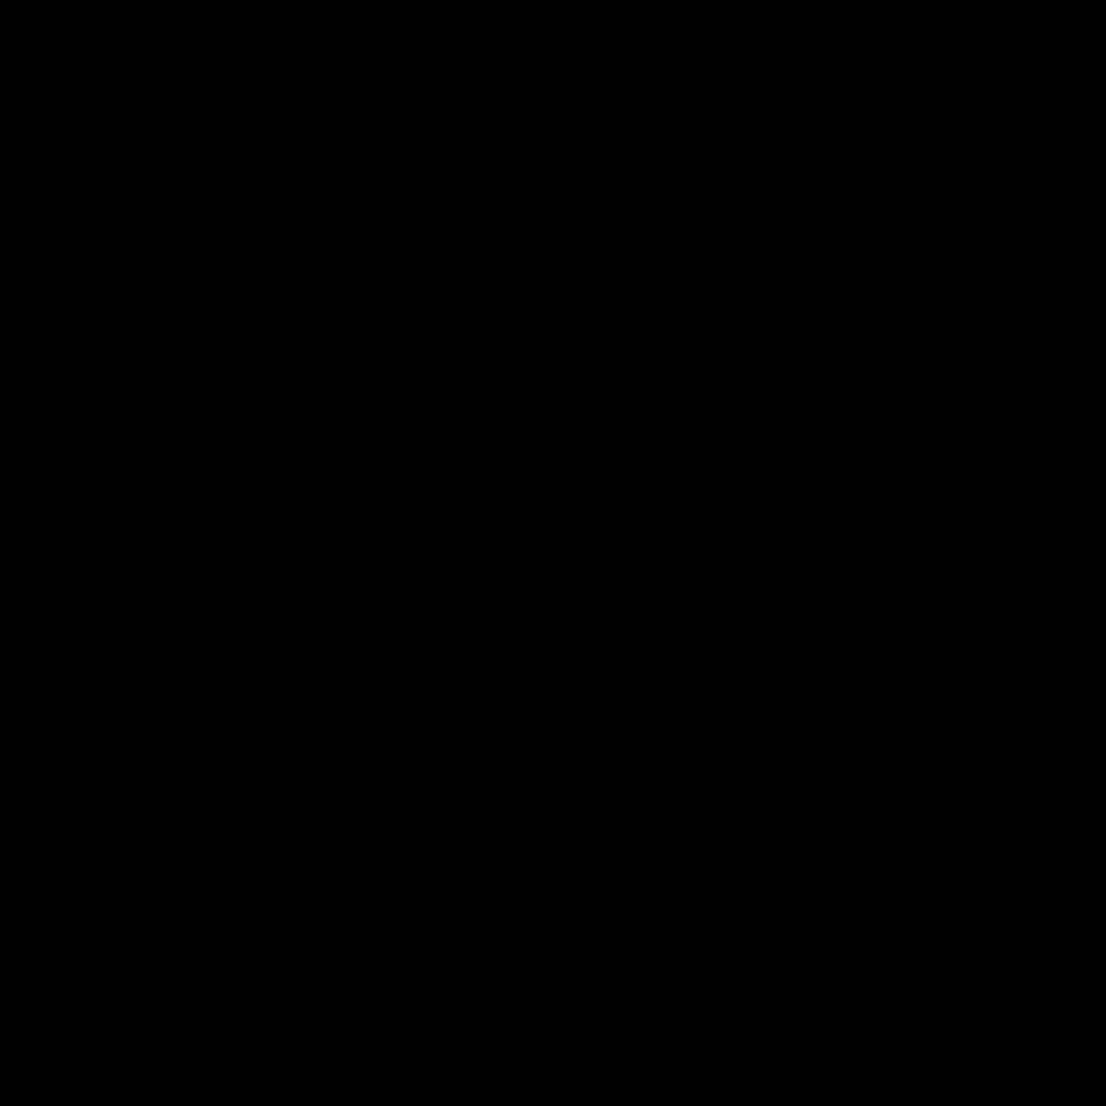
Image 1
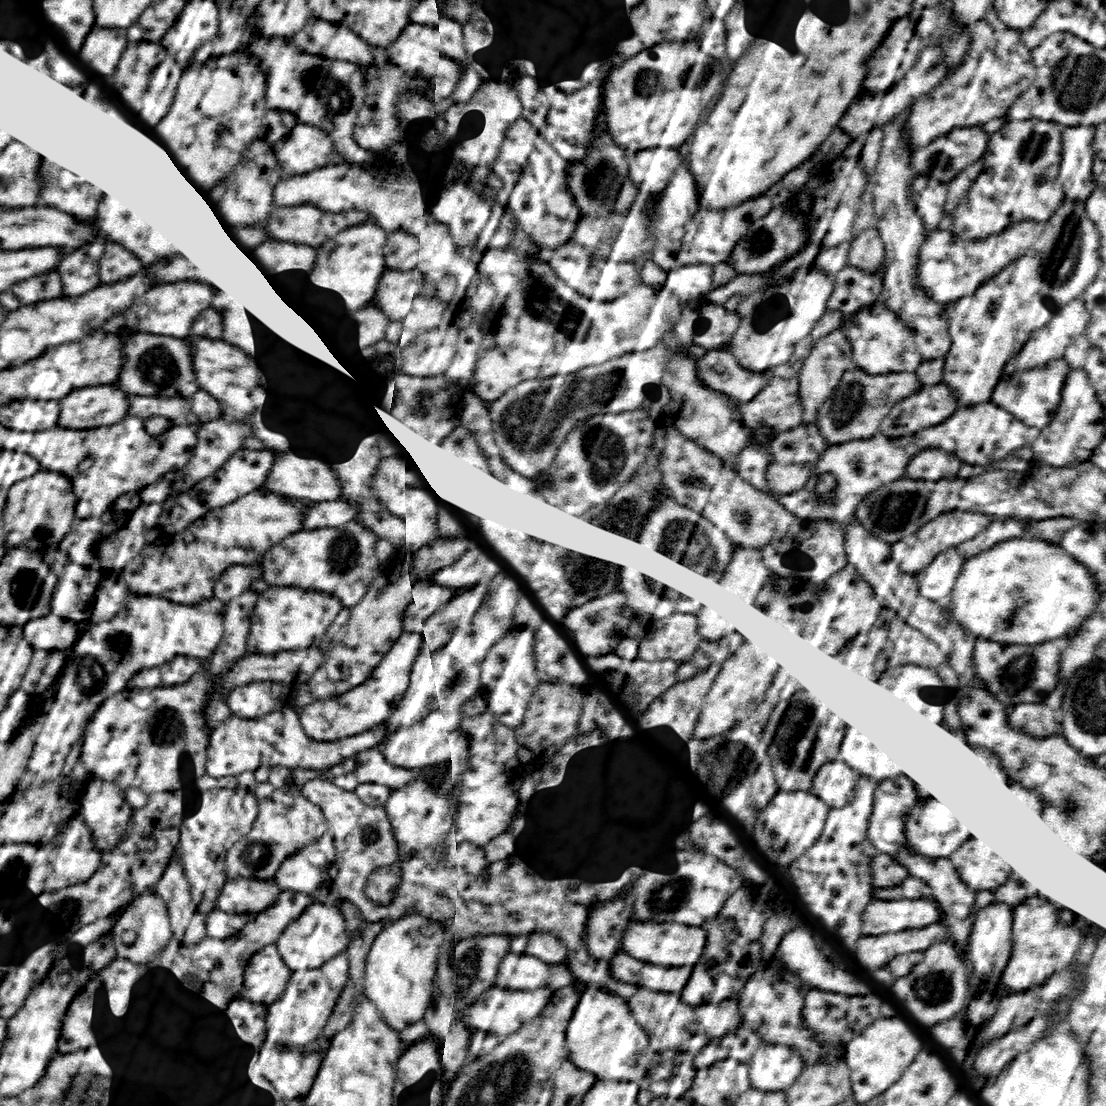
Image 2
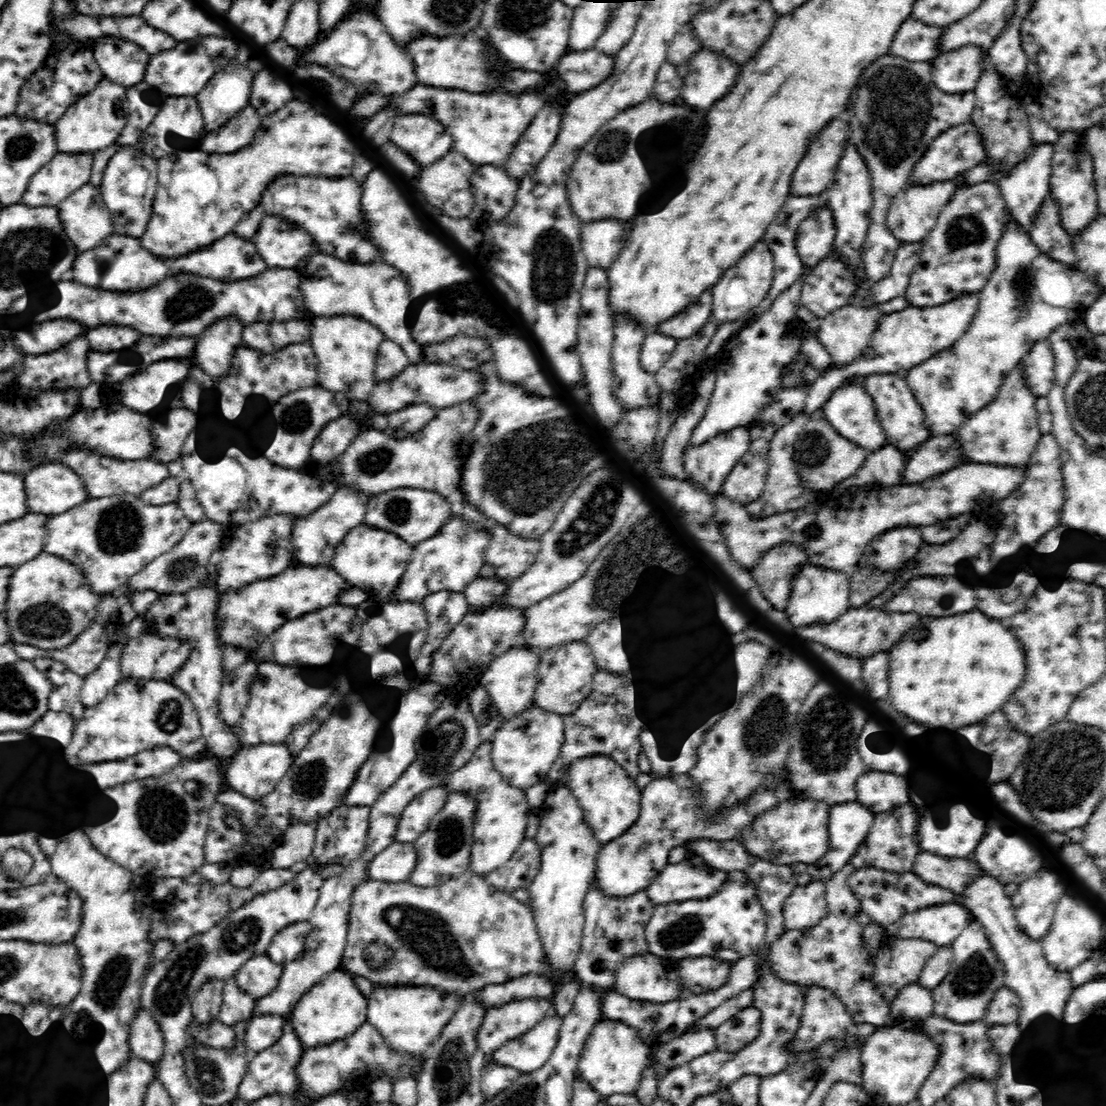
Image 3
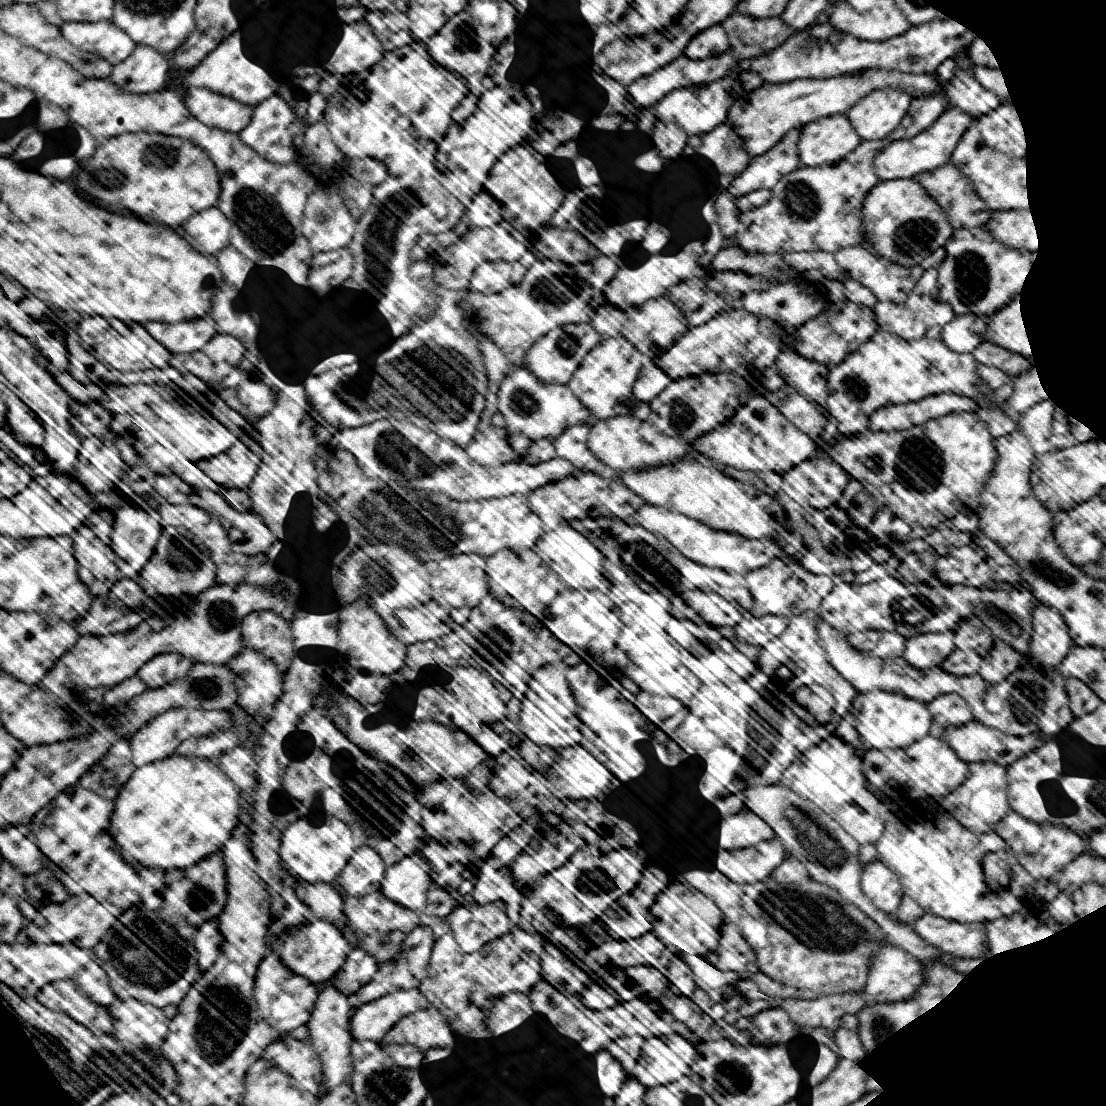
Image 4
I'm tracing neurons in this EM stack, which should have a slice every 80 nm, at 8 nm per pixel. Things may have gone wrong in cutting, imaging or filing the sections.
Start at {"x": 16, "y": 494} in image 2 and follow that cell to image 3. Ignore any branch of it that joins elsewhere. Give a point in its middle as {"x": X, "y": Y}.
{"x": 48, "y": 605}

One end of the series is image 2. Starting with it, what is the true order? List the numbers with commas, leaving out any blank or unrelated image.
2, 4, 3

